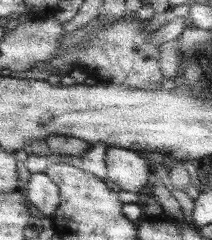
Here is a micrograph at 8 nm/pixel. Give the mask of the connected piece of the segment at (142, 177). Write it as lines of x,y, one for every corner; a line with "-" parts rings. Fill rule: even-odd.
108,148
108,184
122,192
148,194
150,178
154,174
152,164
142,152
126,148

